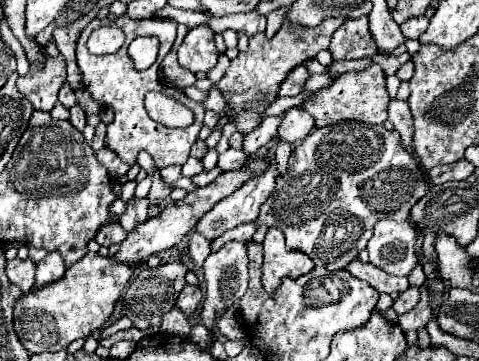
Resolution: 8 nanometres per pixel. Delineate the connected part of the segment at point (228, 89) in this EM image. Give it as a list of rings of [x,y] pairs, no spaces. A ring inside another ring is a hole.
[[[327,18],[327,20],[323,20],[317,28],[305,28],[305,26],[301,26],[301,24],[283,22],[281,30],[279,30],[273,38],[267,38],[265,34],[255,34],[255,36],[251,36],[247,50],[245,50],[245,52],[239,52],[239,56],[231,60],[231,66],[227,68],[225,76],[216,83],[216,87],[221,90],[221,94],[228,99],[226,100],[227,106],[225,112],[223,112],[223,116],[225,116],[229,122],[233,122],[241,134],[249,134],[251,130],[255,130],[255,128],[261,124],[261,120],[263,120],[265,108],[271,106],[271,104],[277,100],[277,96],[279,96],[279,86],[281,86],[281,82],[287,78],[287,74],[289,74],[295,66],[301,66],[301,64],[305,64],[307,60],[315,58],[317,52],[325,50],[325,48],[329,46],[329,42],[331,42],[333,32],[335,32],[343,22],[345,22],[345,18]]]

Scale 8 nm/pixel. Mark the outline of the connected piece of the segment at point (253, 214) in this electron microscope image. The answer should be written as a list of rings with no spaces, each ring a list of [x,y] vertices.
[[[273,160],[273,164],[269,164],[269,172],[265,172],[265,176],[257,176],[257,180],[249,180],[249,184],[241,186],[233,196],[227,196],[225,200],[221,200],[215,208],[211,208],[197,224],[197,232],[203,234],[207,240],[215,240],[219,238],[223,232],[239,226],[239,224],[247,224],[247,222],[255,222],[259,216],[259,208],[261,204],[269,198],[269,194],[275,188],[275,178],[277,178],[277,164]]]

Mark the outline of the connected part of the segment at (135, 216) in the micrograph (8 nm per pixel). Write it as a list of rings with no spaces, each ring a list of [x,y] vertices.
[[[131,198],[131,200],[127,202],[127,210],[125,210],[125,214],[121,216],[119,224],[121,224],[127,232],[131,232],[137,224],[143,224],[145,220],[149,220],[149,200],[147,200],[147,198],[143,198],[143,200]]]

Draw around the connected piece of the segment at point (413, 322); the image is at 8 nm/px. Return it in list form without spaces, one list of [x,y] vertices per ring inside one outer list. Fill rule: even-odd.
[[[425,284],[419,290],[421,290],[419,304],[411,312],[399,316],[399,326],[401,326],[403,332],[407,332],[407,330],[419,330],[419,328],[427,326],[427,322],[429,322],[429,302],[425,300]]]

